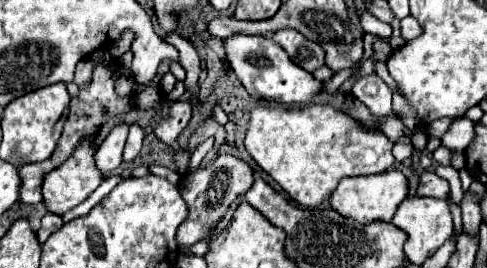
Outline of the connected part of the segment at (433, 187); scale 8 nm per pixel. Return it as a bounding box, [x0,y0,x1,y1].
[417,170,449,198]

